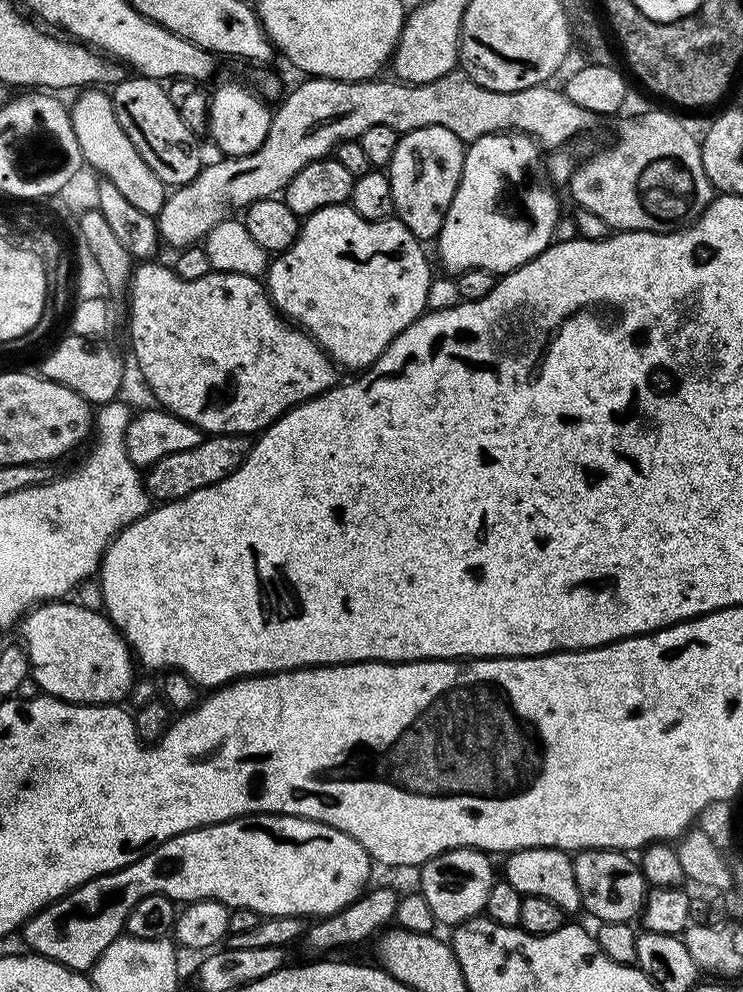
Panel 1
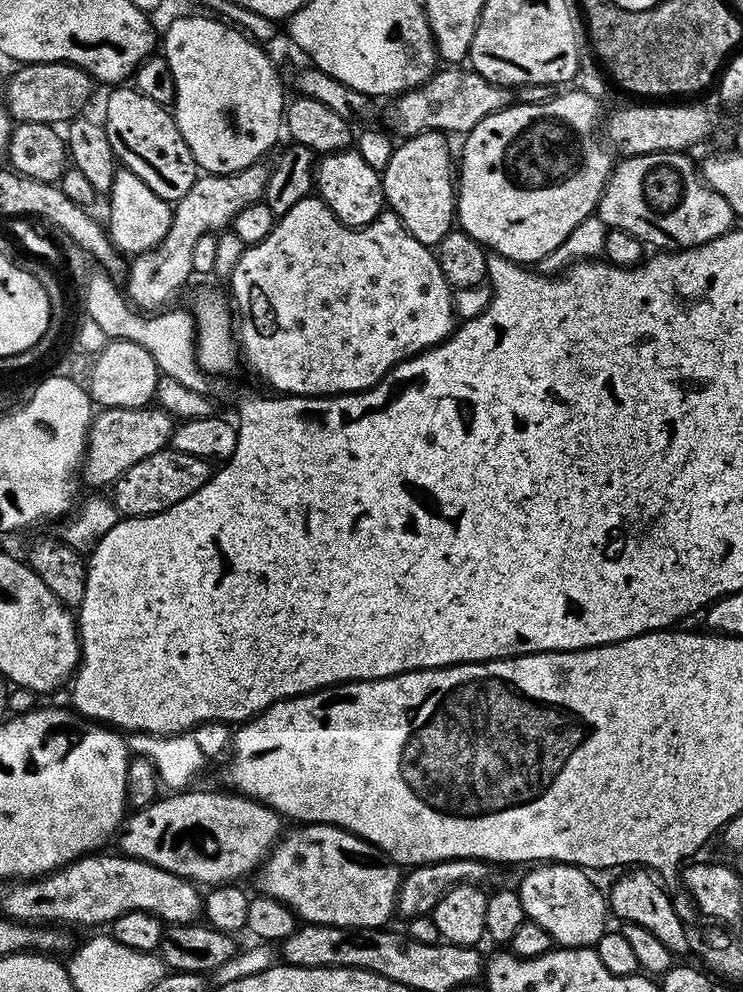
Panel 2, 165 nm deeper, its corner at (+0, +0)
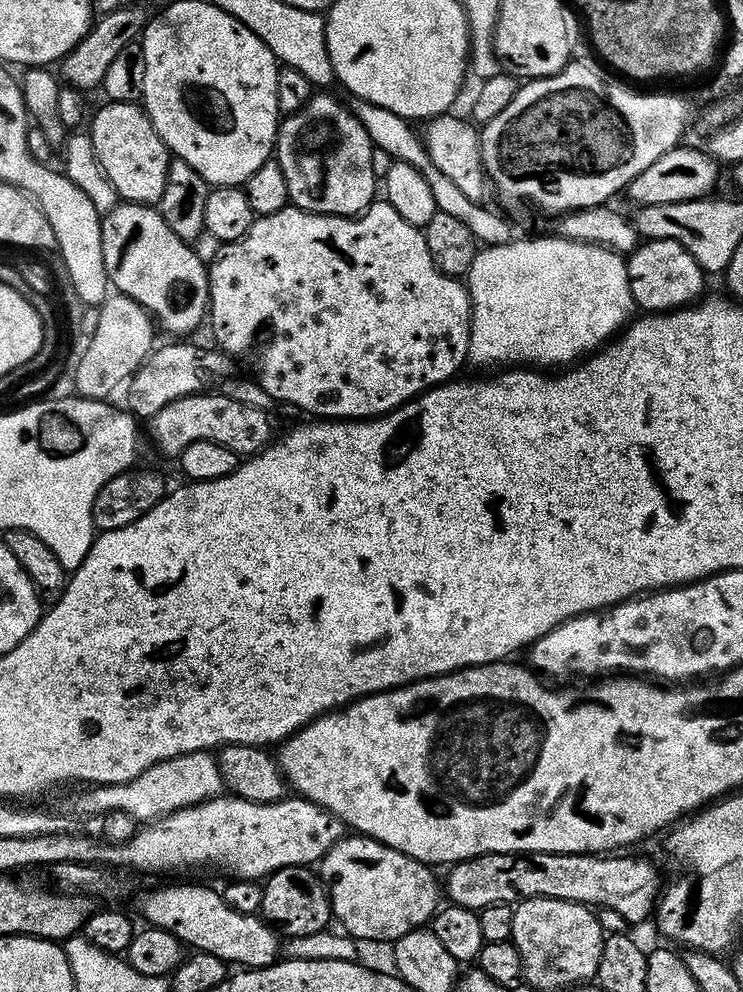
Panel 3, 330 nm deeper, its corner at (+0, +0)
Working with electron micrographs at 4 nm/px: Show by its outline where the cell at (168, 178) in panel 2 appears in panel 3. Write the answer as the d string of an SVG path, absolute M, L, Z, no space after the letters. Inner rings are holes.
M104 102L104 105L95 112L96 109L90 116L90 124L92 120L90 135L94 146L94 154L106 174L106 178L110 178L117 197L129 204L159 205L162 198L162 190L166 186L170 153L162 142L158 130L154 130L148 113L136 102Z

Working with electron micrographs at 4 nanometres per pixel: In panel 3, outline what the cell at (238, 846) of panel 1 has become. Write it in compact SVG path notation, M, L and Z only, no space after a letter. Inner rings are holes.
M345 834L334 846L330 846L330 850L318 865L318 875L328 889L333 917L338 924L340 920L339 927L347 935L360 942L363 940L394 942L410 930L425 927L442 904L440 901L442 884L441 881L440 884L436 881L436 876L432 872L435 871L422 861L359 834Z

